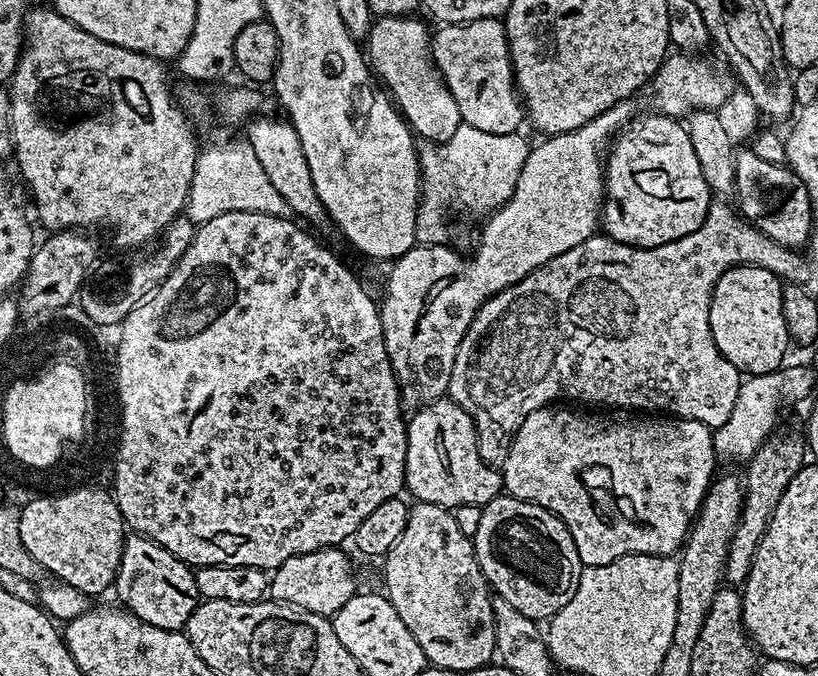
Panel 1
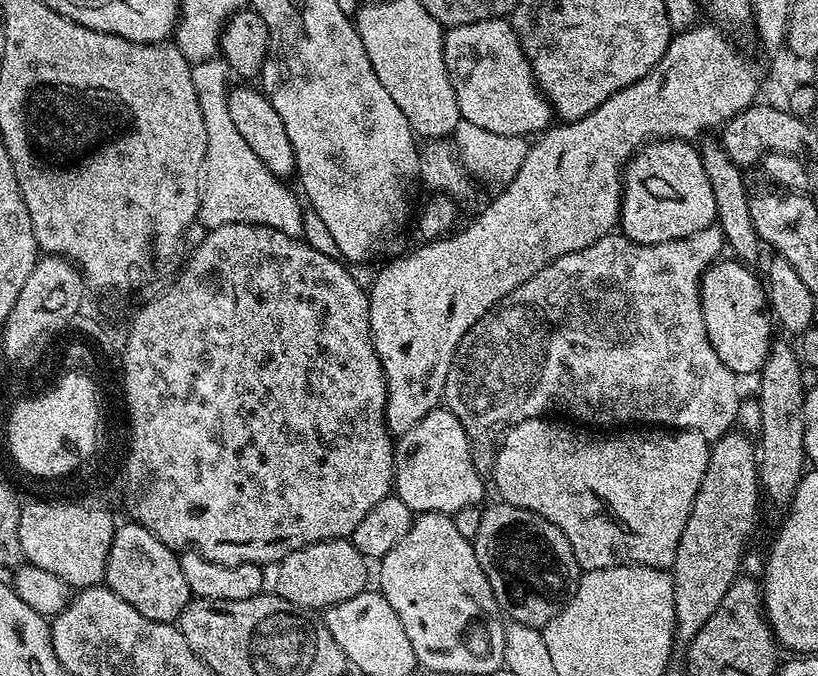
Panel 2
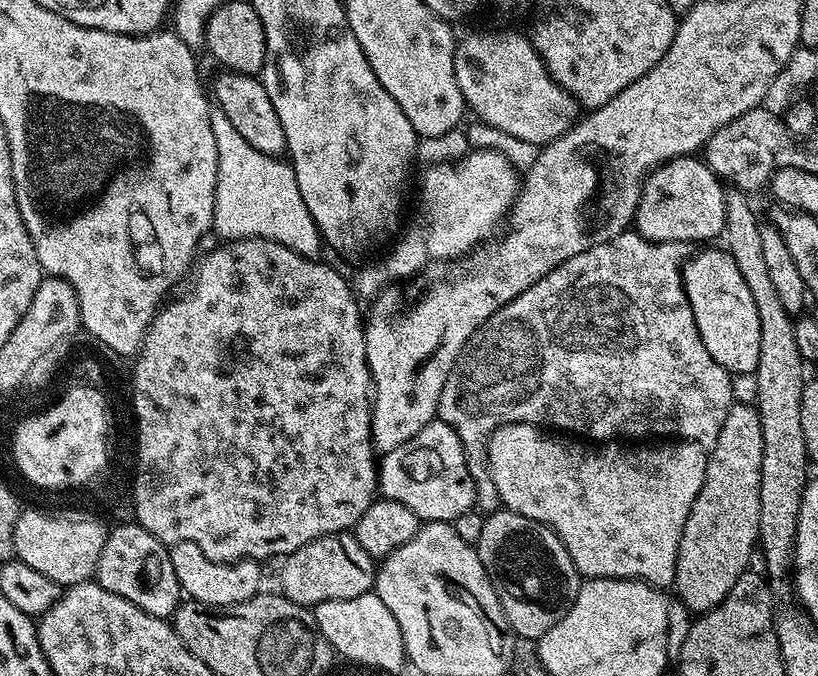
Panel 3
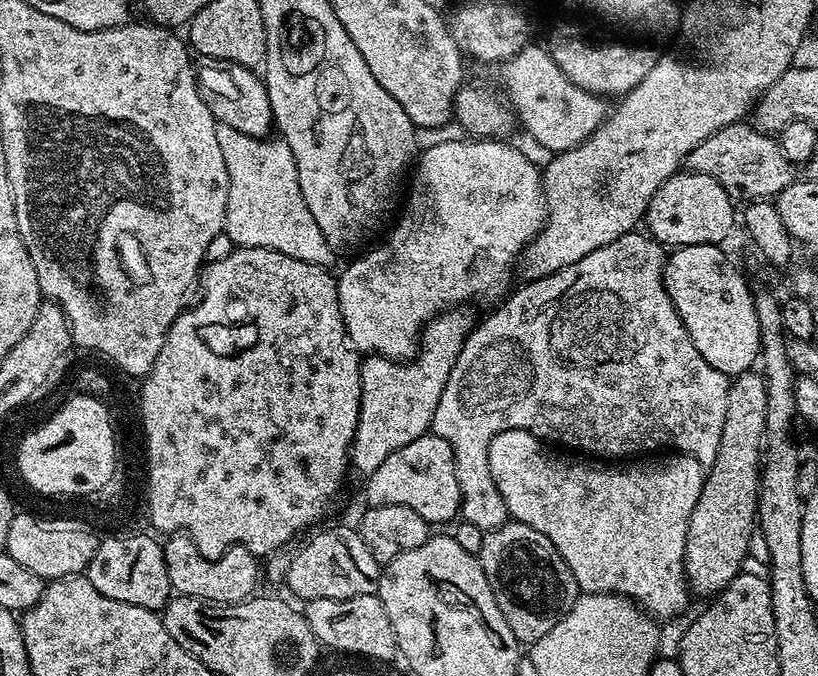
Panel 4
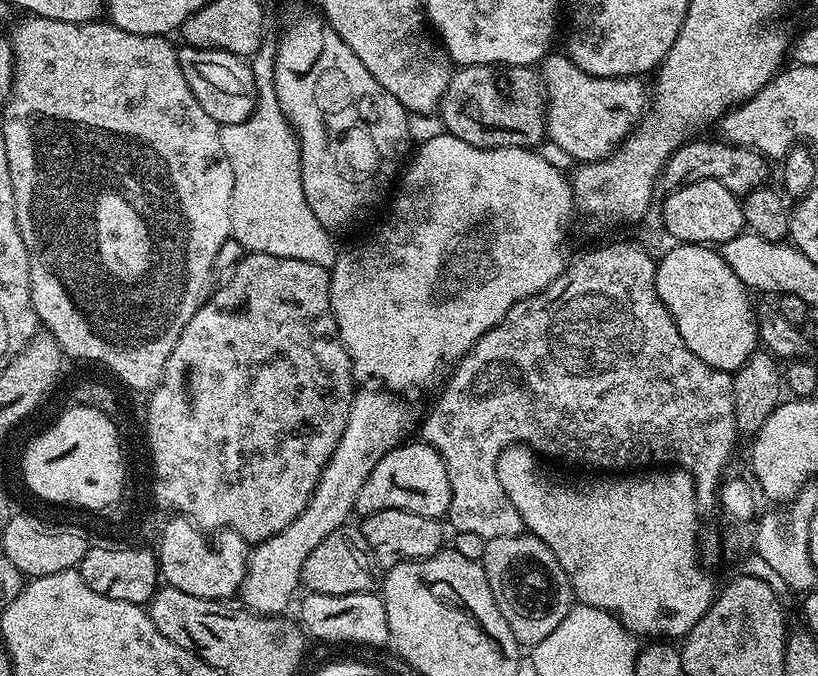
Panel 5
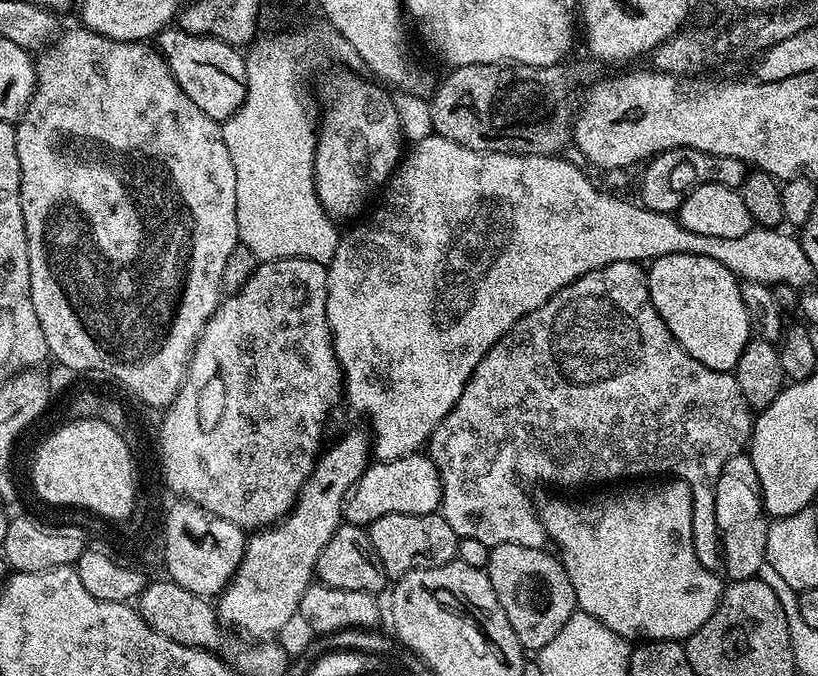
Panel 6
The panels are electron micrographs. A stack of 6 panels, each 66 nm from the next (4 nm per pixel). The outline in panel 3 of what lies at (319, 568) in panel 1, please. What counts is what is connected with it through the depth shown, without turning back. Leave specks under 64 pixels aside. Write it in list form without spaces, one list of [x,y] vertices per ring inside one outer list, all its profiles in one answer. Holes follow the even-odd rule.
[[[351,531],[306,542],[306,546],[283,557],[281,564],[284,565],[280,568],[279,591],[291,604],[315,606],[342,598],[358,598],[373,591],[376,582],[377,565],[372,556],[358,546]]]

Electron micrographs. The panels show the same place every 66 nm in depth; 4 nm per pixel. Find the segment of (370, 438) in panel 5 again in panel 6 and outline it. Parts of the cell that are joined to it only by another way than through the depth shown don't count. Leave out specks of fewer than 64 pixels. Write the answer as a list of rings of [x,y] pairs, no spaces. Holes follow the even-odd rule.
[[[363,427],[361,428],[346,433],[329,452],[327,449],[317,459],[312,473],[302,486],[296,505],[288,511],[283,520],[277,520],[266,528],[253,531],[247,537],[242,562],[232,581],[218,597],[218,615],[229,629],[237,628],[238,631],[245,632],[248,638],[255,638],[257,641],[267,640],[275,637],[275,632],[282,631],[291,622],[292,616],[294,620],[299,613],[302,594],[314,580],[318,554],[322,554],[322,546],[330,542],[330,538],[342,523],[344,499],[358,482],[358,478],[362,478],[370,463],[370,436]]]

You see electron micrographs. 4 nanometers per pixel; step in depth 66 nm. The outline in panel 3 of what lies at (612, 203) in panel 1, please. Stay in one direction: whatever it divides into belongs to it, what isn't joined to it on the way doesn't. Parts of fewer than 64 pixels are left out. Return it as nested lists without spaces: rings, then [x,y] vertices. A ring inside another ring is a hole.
[[[695,155],[678,156],[673,160],[667,160],[665,164],[661,164],[658,168],[653,168],[647,176],[644,177],[644,184],[640,188],[640,197],[636,206],[636,218],[634,221],[635,231],[640,233],[642,238],[653,240],[654,242],[678,242],[683,240],[685,242],[693,242],[692,240],[708,240],[704,242],[712,242],[712,240],[721,235],[724,230],[724,223],[726,222],[726,198],[724,193],[726,191],[725,185],[722,183],[720,177],[714,175],[704,163],[703,159],[697,158]]]

